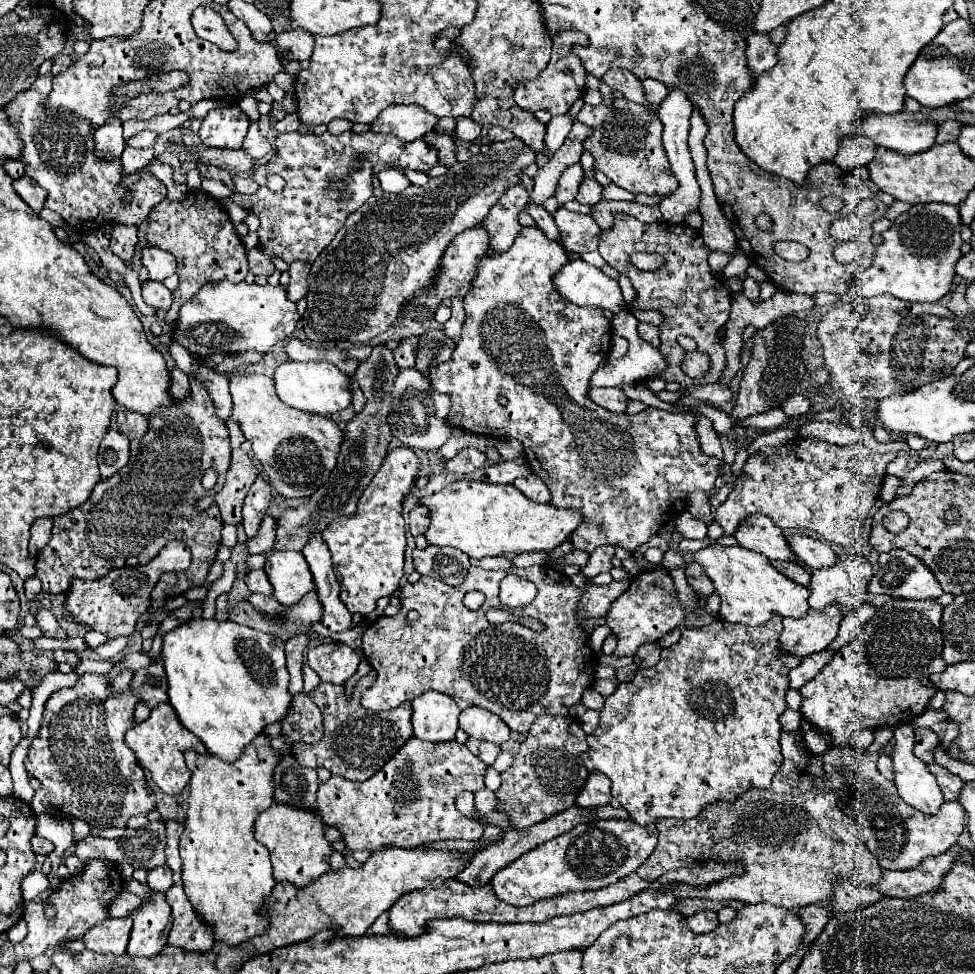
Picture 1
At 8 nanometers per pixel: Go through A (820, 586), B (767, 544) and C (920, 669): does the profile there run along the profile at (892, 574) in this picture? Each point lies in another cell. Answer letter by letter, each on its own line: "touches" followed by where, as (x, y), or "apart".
A: touches (868, 585)
B: apart
C: touches (913, 599)

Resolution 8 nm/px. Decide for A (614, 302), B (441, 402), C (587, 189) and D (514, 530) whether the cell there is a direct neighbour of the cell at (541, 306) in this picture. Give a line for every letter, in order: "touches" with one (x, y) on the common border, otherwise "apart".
A: touches (566, 298)
B: touches (449, 398)
C: apart
D: touches (570, 508)

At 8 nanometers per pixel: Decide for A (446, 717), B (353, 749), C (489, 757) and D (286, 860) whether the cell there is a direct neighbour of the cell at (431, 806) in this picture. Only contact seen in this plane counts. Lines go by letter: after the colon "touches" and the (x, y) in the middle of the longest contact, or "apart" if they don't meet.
A: touches (432, 741)
B: touches (375, 773)
C: touches (475, 755)
D: touches (321, 817)

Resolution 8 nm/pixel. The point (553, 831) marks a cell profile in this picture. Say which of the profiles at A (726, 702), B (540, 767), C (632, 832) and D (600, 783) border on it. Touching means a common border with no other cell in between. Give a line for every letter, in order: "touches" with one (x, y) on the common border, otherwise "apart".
A: touches (626, 811)
B: touches (542, 820)
C: touches (554, 838)
D: touches (591, 808)

